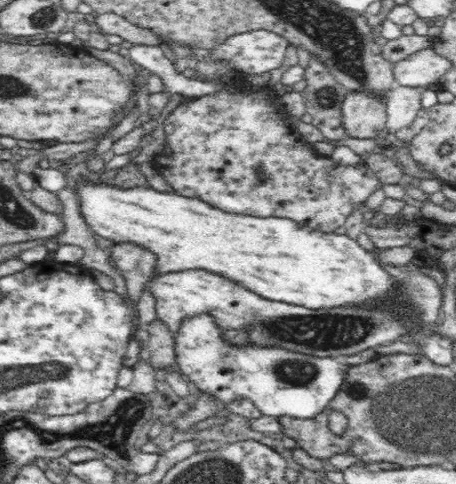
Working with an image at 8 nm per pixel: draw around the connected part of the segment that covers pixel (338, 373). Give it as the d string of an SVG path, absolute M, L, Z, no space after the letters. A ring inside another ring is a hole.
M207 313L189 316L182 321L179 333L175 335L174 349L177 349L177 365L183 375L187 375L203 392L212 393L223 404L236 402L247 397L256 405L263 416L289 416L297 419L311 419L321 413L340 390L350 367L344 359L322 358L312 355L295 353L283 348L267 348L266 345L233 346L225 344L221 338L223 333L215 324L213 316Z

